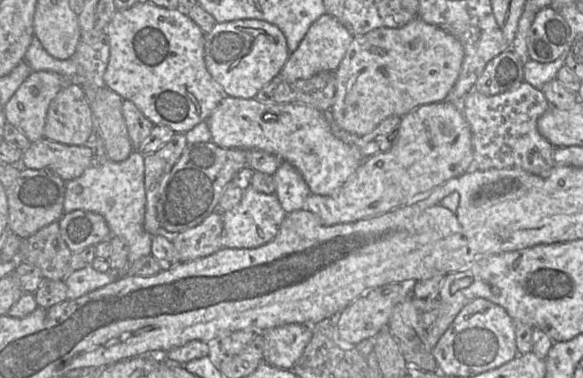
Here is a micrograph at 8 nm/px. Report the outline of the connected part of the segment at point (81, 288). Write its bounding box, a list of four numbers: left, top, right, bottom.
[63,264,117,300]

